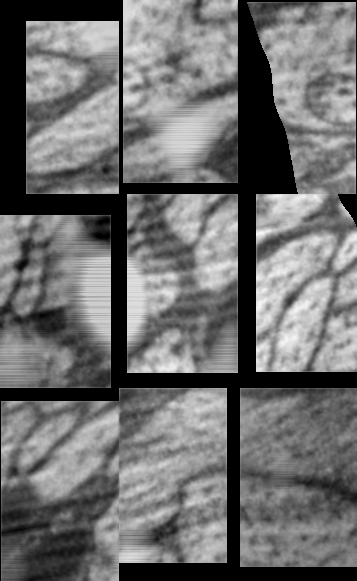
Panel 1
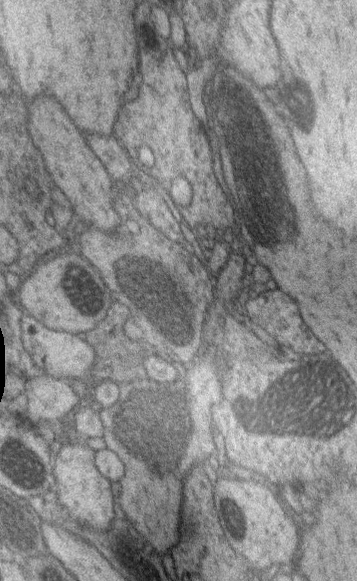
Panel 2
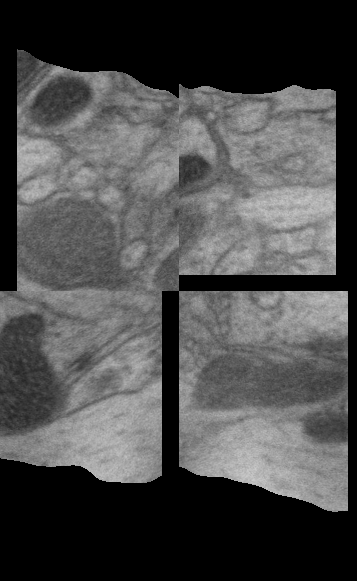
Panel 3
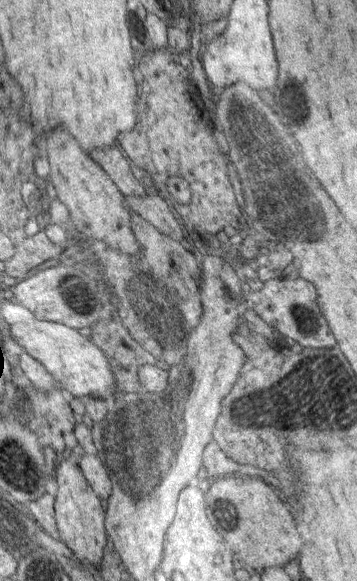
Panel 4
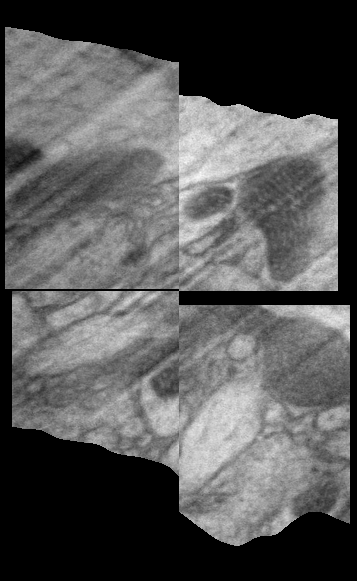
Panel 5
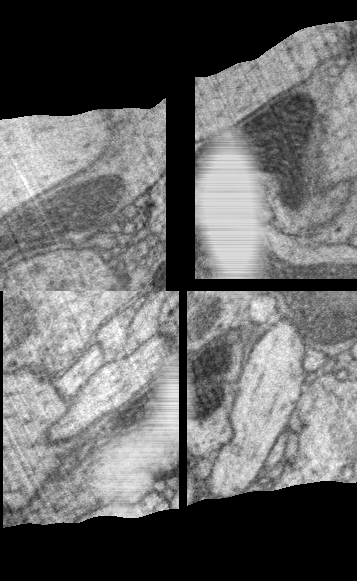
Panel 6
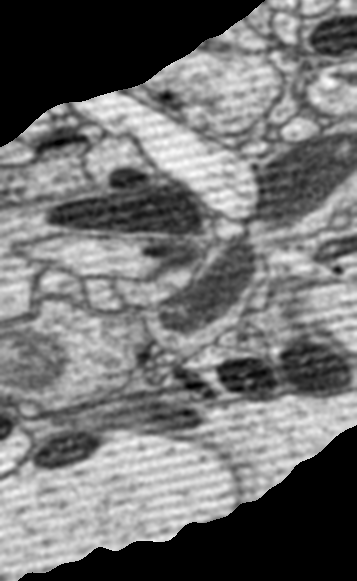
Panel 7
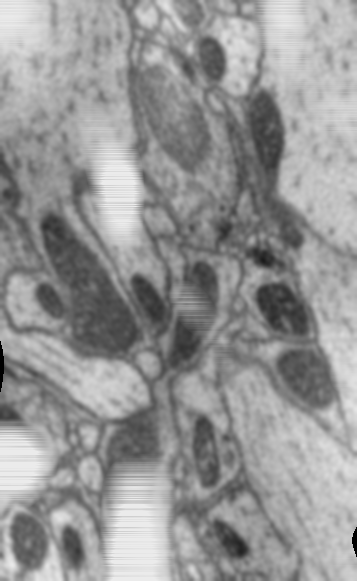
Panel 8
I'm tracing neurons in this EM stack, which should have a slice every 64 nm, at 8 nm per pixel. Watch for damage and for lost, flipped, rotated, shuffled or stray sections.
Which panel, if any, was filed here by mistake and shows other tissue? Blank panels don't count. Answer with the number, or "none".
1

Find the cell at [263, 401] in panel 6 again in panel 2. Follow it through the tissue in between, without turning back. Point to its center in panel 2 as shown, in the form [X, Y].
[57, 353]

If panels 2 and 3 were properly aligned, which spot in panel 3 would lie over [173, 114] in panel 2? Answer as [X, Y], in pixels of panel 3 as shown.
[333, 314]

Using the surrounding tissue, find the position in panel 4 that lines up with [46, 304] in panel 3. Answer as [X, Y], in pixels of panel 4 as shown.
[220, 401]

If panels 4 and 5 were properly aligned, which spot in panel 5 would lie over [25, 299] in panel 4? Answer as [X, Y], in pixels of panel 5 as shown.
[172, 427]

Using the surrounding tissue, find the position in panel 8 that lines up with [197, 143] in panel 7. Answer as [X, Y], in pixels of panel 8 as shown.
[59, 380]

